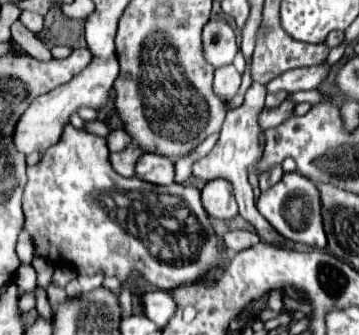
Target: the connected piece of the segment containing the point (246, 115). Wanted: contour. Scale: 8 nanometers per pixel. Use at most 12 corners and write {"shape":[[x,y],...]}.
{"shape":[[252,82],[228,112],[194,176],[226,178],[260,240],[286,246],[258,212],[246,168],[262,156],[258,114],[266,86]]}

